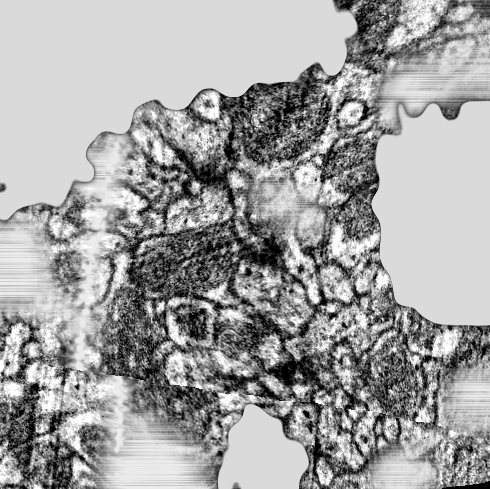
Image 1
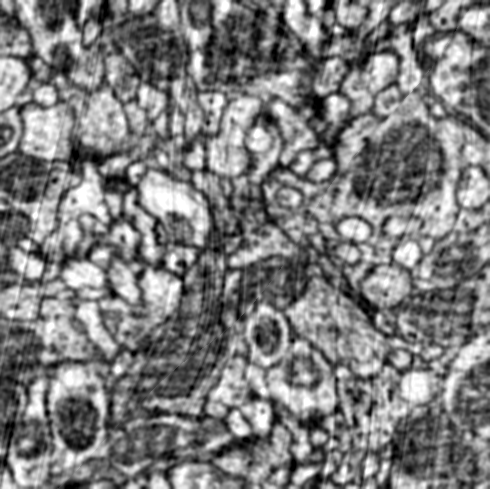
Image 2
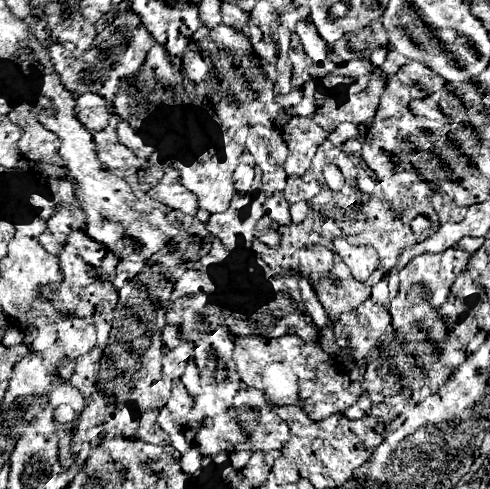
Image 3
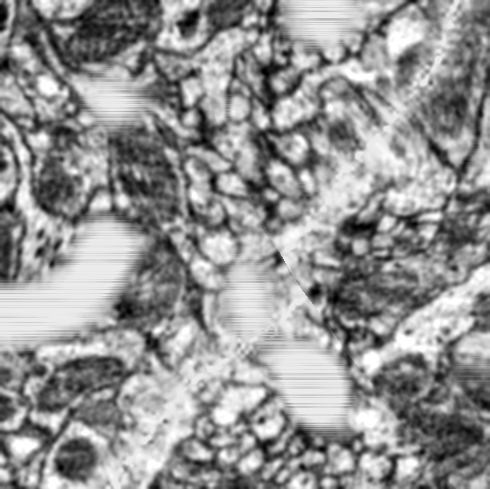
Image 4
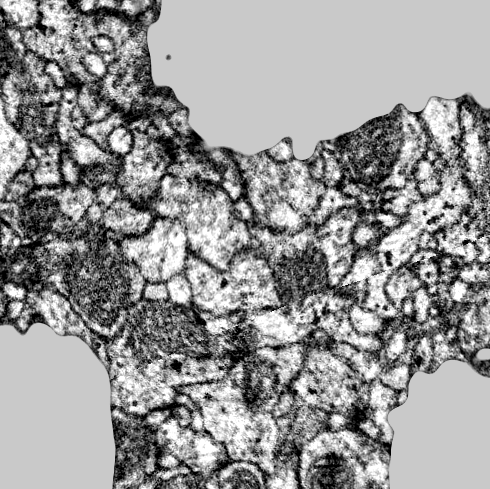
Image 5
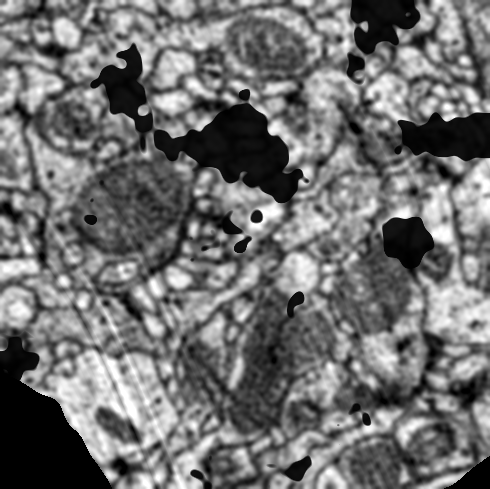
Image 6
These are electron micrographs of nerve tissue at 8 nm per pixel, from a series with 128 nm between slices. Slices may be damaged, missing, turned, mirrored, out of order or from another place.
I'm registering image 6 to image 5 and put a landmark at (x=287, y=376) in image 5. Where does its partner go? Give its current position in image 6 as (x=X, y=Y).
(x=444, y=241)

